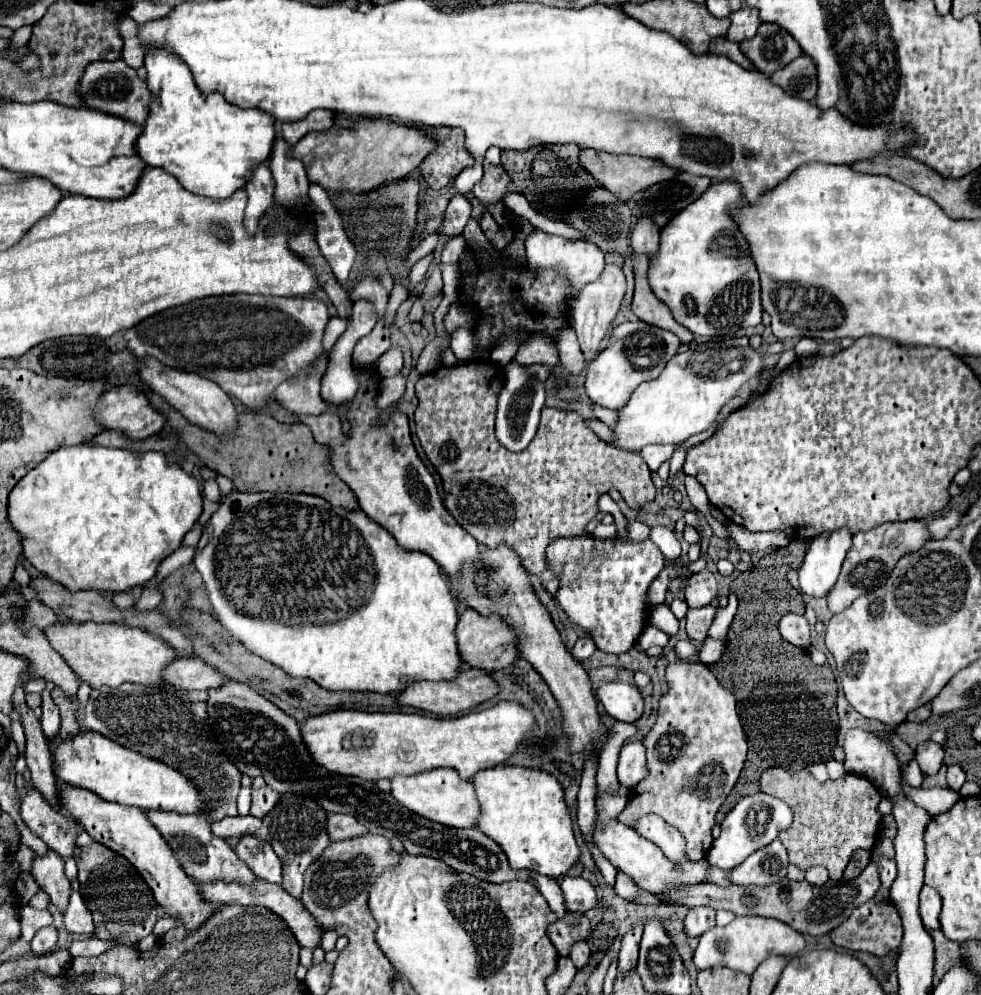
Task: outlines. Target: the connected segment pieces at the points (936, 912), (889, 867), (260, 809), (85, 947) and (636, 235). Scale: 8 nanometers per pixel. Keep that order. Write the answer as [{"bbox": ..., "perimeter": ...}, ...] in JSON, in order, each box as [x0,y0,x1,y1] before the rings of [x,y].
[{"bbox":[920,886,940,930],"perimeter":[[[924,886],[920,892],[920,916],[928,930],[940,928],[940,894],[930,886]]]},{"bbox":[880,860,896,888],"perimeter":[[[882,860],[880,862],[880,878],[882,878],[882,884],[890,888],[892,880],[896,878],[896,862],[894,860]]]},{"bbox":[250,786,280,818],"perimeter":[[[262,786],[258,790],[252,790],[252,808],[250,808],[250,814],[254,818],[264,818],[278,804],[278,800],[280,800],[278,792],[274,792],[270,786]]]},{"bbox":[66,936,114,958],"perimeter":[[[92,936],[90,940],[72,942],[66,950],[70,952],[72,958],[76,958],[76,956],[98,956],[100,952],[106,952],[106,948],[110,948],[110,944],[114,944],[114,942],[104,942],[96,936]]]},{"bbox":[630,218,658,258],"perimeter":[[[640,218],[632,230],[632,238],[630,238],[630,244],[632,244],[632,250],[634,254],[644,254],[648,258],[654,258],[658,254],[658,226],[652,224],[648,218]]]}]

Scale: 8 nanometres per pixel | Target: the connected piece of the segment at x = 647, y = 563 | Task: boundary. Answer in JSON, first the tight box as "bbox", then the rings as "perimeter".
{"bbox":[546,534,666,654],"perimeter":[[[582,534],[582,538],[558,538],[552,540],[546,548],[546,564],[560,582],[558,590],[552,594],[554,600],[576,626],[580,626],[594,638],[600,650],[610,654],[622,654],[636,644],[638,636],[648,624],[646,620],[650,618],[650,604],[646,592],[654,578],[660,574],[660,570],[666,566],[666,558],[650,538],[646,538],[644,542],[632,542],[626,538],[598,540],[592,534]]]}

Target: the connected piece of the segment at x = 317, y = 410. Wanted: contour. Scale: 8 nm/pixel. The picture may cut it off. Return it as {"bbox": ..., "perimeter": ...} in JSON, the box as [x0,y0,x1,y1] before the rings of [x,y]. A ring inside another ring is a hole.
{"bbox":[276,360,330,414],"perimeter":[[[318,360],[318,372],[314,376],[310,376],[308,380],[298,380],[298,382],[286,382],[278,388],[276,392],[276,400],[292,410],[294,414],[324,414],[330,408],[326,408],[324,400],[320,398],[320,378],[322,372],[326,370],[328,360]]]}

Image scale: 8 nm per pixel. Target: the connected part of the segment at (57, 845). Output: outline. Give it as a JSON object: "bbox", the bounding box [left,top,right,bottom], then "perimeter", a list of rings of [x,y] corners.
{"bbox":[16,774,80,860],"perimeter":[[[22,774],[16,776],[16,788],[20,796],[20,816],[24,824],[36,836],[40,836],[50,850],[58,852],[58,856],[62,856],[64,860],[72,858],[80,826],[64,814],[50,812],[48,802],[42,798],[38,790],[28,786]]]}

